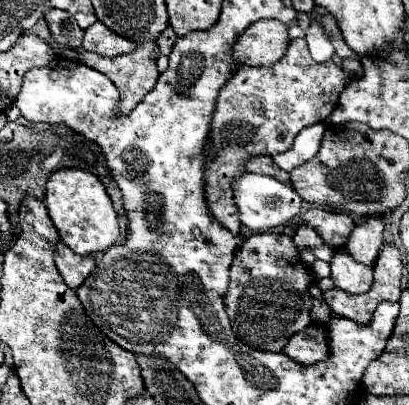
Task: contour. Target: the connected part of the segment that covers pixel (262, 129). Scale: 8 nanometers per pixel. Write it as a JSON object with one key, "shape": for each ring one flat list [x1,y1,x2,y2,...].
{"shape":[[295,38,291,40,287,54,271,66,241,66,235,76,223,86,223,90,219,92,217,98,217,110,211,122,211,134,209,134,209,146,213,146,215,156,211,156,211,160,207,162,207,184,205,184,205,192,207,192,207,200,209,200,209,208,213,212,213,216,225,224,225,228,229,226,229,230,233,234,239,234,241,224,239,224,239,214,237,214,237,206,233,202,233,194,229,188,229,182,233,182,233,178,237,178,237,174,245,174,245,168,241,166,241,162,247,162,251,156,259,156,259,154,277,154,277,152,285,152,293,146,295,136,307,128,313,126,317,122,323,122,337,106,339,94,345,90,345,86,349,84,349,76,331,60,331,62,313,62,309,48,305,46,305,38]]}

